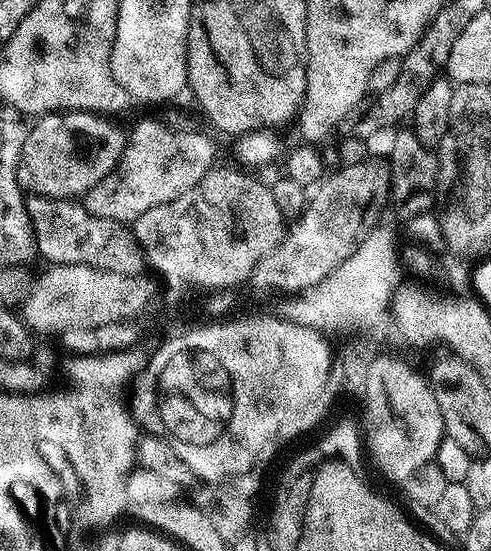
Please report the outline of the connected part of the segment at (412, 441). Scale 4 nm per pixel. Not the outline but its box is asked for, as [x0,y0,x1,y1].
[362,355,446,484]

